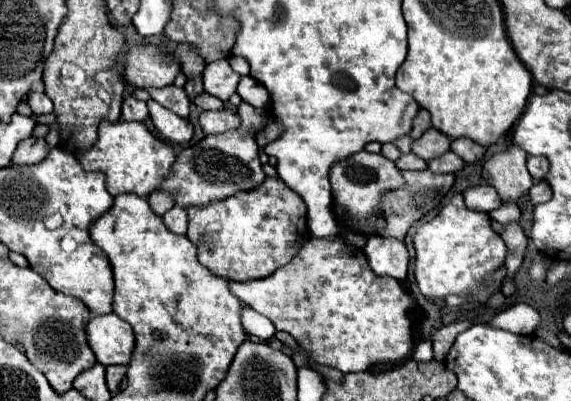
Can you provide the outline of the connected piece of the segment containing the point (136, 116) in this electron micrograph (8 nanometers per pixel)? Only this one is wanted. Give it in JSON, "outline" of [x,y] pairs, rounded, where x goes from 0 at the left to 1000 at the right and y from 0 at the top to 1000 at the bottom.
{"outline":[[[222,239],[215,249],[215,269],[212,269],[212,294],[222,304],[254,304],[257,299],[257,264],[250,249],[240,249],[233,239]]]}

